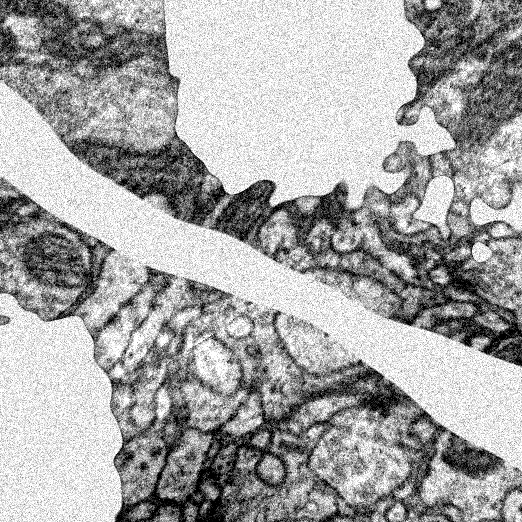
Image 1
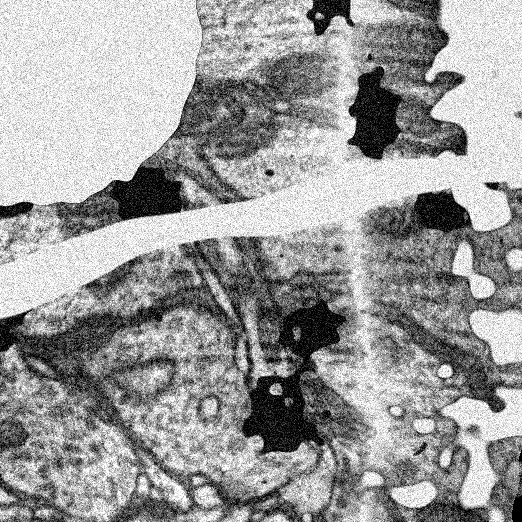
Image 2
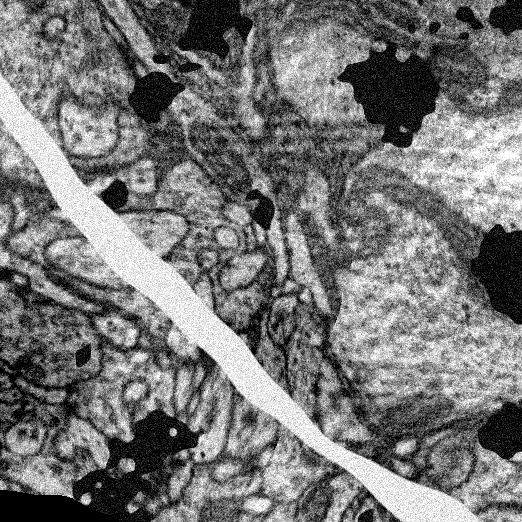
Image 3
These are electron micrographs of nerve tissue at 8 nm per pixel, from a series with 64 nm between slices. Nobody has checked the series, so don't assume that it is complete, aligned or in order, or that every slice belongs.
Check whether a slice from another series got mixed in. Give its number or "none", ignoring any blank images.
none

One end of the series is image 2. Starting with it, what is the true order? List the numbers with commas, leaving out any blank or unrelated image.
2, 3, 1

